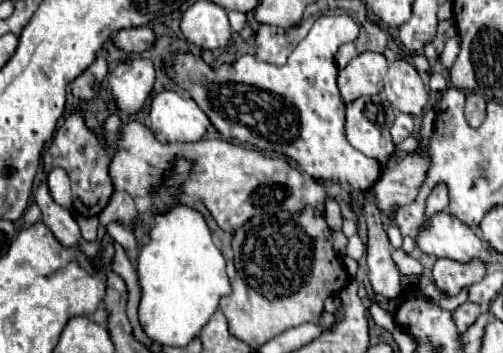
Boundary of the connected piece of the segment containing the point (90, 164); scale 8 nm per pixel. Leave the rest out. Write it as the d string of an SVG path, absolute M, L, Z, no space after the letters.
M71 114L63 122L63 126L55 132L49 148L43 154L45 172L51 172L53 168L63 168L69 174L71 190L73 190L73 204L75 204L77 214L81 214L81 216L97 216L105 208L105 204L109 202L109 198L113 194L113 184L111 184L111 178L109 178L107 170L109 170L109 160L111 160L111 154L113 154L111 142L117 140L121 126L123 126L123 122L115 114L111 114L105 120L103 130L105 130L105 138L107 138L109 146L103 146L93 136L93 132L85 126L81 114Z

